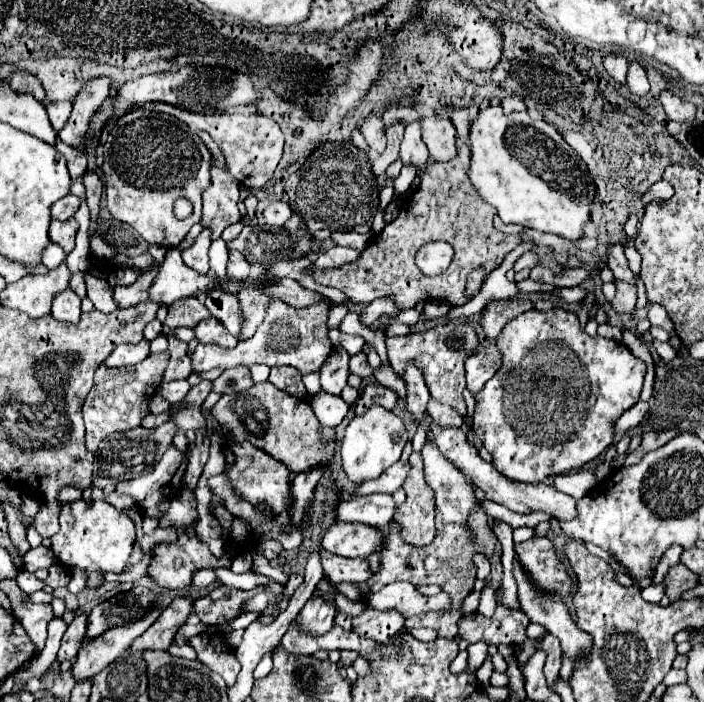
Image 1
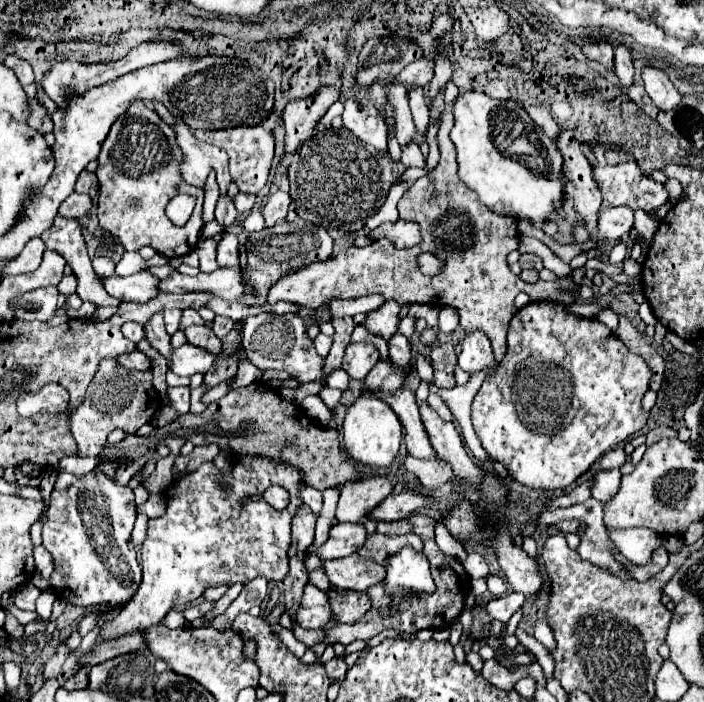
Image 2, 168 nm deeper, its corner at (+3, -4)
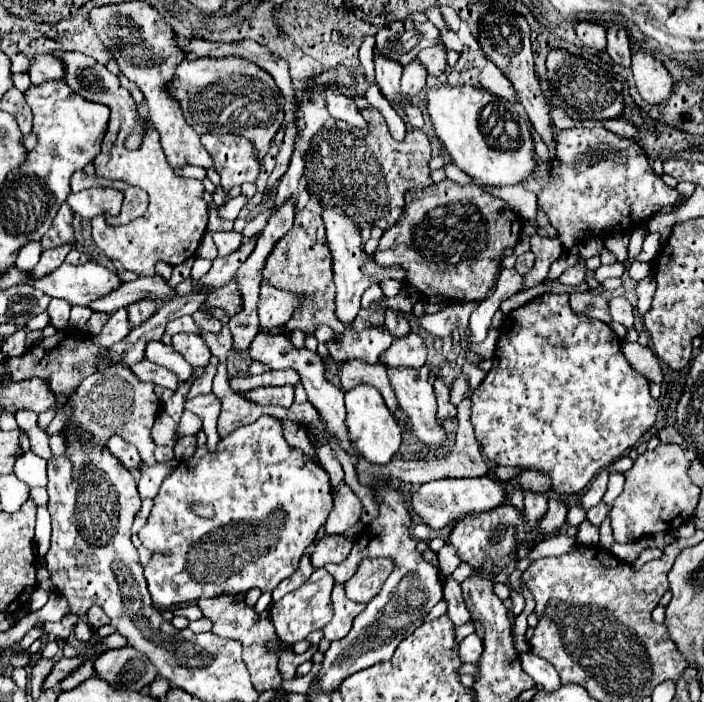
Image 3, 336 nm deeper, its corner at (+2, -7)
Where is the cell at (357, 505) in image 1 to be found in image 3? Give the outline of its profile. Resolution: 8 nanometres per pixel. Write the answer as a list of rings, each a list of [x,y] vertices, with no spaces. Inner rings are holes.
[[[473,477],[473,479],[439,479],[423,483],[413,495],[411,495],[411,507],[413,511],[423,519],[425,525],[431,529],[443,529],[455,519],[461,519],[463,515],[471,515],[475,511],[491,511],[499,507],[505,501],[505,489],[499,481],[493,477]]]

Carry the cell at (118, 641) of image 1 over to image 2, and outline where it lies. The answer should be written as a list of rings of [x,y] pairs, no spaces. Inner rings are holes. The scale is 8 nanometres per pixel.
[[[240,454],[234,456],[228,474],[212,462],[204,462],[192,474],[184,474],[170,484],[166,490],[166,514],[148,520],[146,540],[142,544],[142,584],[134,600],[104,624],[100,640],[154,626],[162,622],[168,610],[198,600],[210,586],[246,584],[256,576],[272,584],[282,582],[288,574],[292,518],[304,504],[300,498],[302,484],[302,470],[288,462]],[[272,484],[284,486],[292,496],[290,504],[280,512],[260,498]]]

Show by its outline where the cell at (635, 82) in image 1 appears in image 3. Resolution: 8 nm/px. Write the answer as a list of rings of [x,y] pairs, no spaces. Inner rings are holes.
[[[613,25],[607,31],[607,53],[615,63],[623,67],[631,67],[631,49],[629,49],[629,37],[625,27]]]

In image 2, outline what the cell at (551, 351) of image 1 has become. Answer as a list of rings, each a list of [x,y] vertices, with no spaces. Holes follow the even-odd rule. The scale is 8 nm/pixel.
[[[530,302],[510,320],[506,354],[472,402],[472,426],[482,448],[492,460],[508,468],[512,480],[538,490],[566,488],[602,454],[646,426],[648,414],[642,410],[642,396],[648,392],[650,376],[648,364],[632,354],[602,322],[576,316],[560,302]]]

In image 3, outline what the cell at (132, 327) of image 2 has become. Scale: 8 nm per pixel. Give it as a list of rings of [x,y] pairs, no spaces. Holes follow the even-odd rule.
[[[119,309],[111,315],[111,319],[103,327],[103,331],[99,335],[93,335],[93,339],[95,339],[95,343],[109,347],[113,343],[119,343],[119,339],[125,339],[129,333],[131,333],[131,325],[127,319],[127,309]]]

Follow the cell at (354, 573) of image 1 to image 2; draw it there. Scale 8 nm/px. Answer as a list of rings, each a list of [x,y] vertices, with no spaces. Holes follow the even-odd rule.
[[[360,554],[326,560],[324,570],[334,586],[356,592],[366,592],[370,586],[382,582],[386,576],[386,568],[382,564],[376,564],[370,558],[362,558]]]

